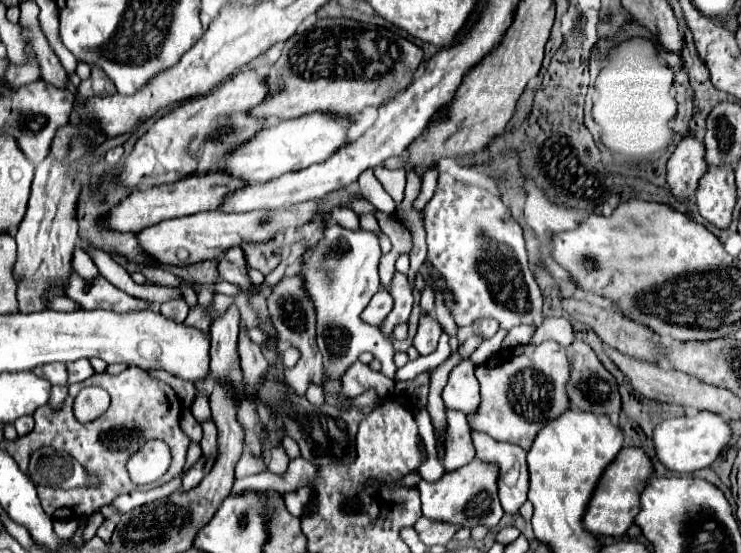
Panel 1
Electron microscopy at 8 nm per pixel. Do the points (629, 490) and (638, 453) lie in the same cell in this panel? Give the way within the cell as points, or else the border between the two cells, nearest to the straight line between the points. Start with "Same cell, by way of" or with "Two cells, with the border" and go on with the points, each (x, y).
Same cell, by way of (633, 472)

